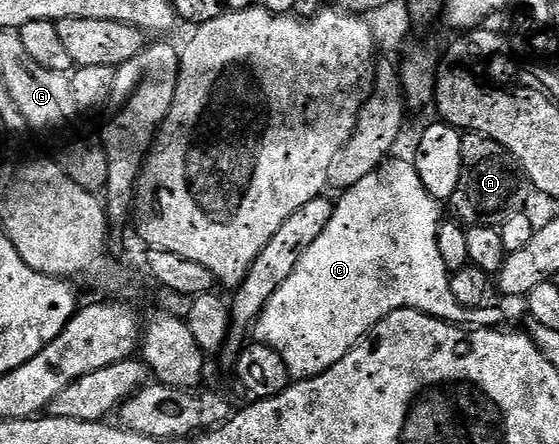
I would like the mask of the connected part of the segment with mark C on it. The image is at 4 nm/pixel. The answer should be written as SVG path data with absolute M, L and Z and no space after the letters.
M409 158L393 159L339 194L342 196L334 203L332 221L328 221L324 233L304 249L304 257L296 261L288 281L272 293L262 316L252 328L255 340L268 344L284 357L284 365L288 365L295 380L310 379L336 365L336 361L365 339L381 319L402 307L436 318L446 315L446 323L452 319L465 319L462 327L466 329L497 328L501 324L498 323L502 319L501 313L491 305L481 309L465 307L452 297L451 272L447 271L438 248L438 228L444 219L443 204L424 189L420 173L416 173Z

